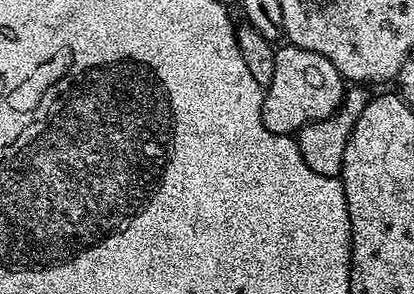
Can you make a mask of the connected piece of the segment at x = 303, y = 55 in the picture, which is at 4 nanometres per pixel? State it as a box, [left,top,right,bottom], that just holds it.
[260,44,345,135]

